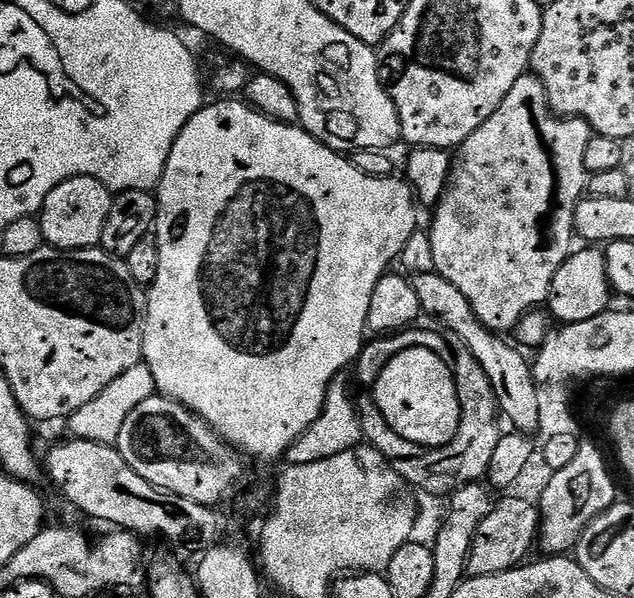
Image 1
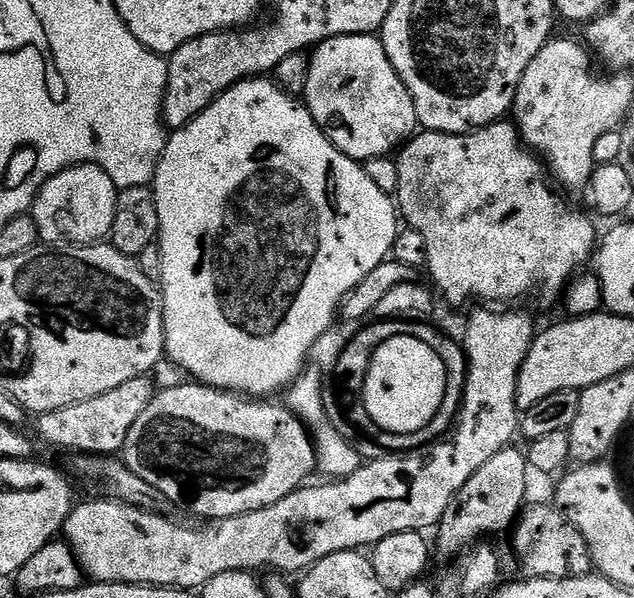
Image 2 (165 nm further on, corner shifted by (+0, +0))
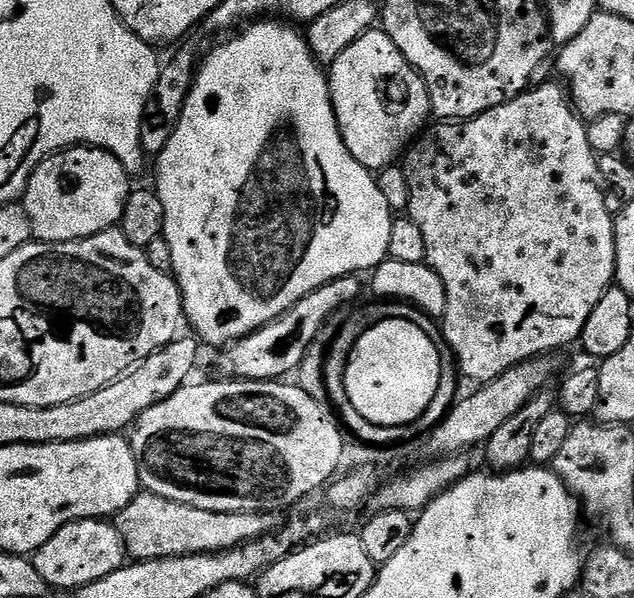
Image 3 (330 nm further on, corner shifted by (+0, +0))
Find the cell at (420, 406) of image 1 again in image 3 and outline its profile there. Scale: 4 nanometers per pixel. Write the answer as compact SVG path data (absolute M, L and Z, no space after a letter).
M396 316L393 320L377 319L366 331L355 337L346 356L344 366L344 394L350 398L354 410L366 418L366 422L380 428L402 428L415 422L434 400L440 378L441 345L432 341L432 336L420 324Z

